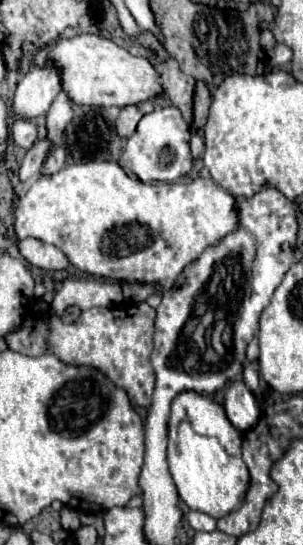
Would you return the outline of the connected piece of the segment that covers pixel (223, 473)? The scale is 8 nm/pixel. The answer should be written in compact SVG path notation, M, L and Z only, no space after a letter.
M186 390L176 396L168 422L168 462L180 500L198 512L220 518L244 502L250 474L242 460L242 434L228 422L222 404L212 396Z

